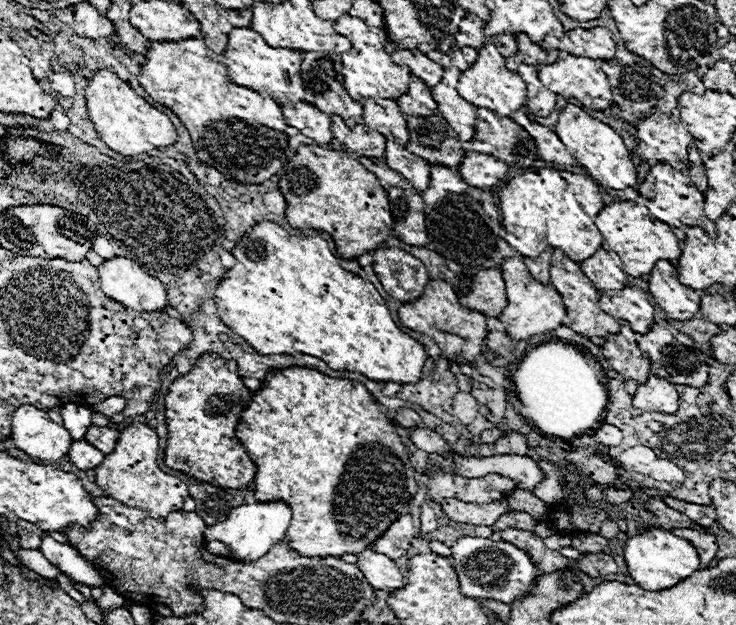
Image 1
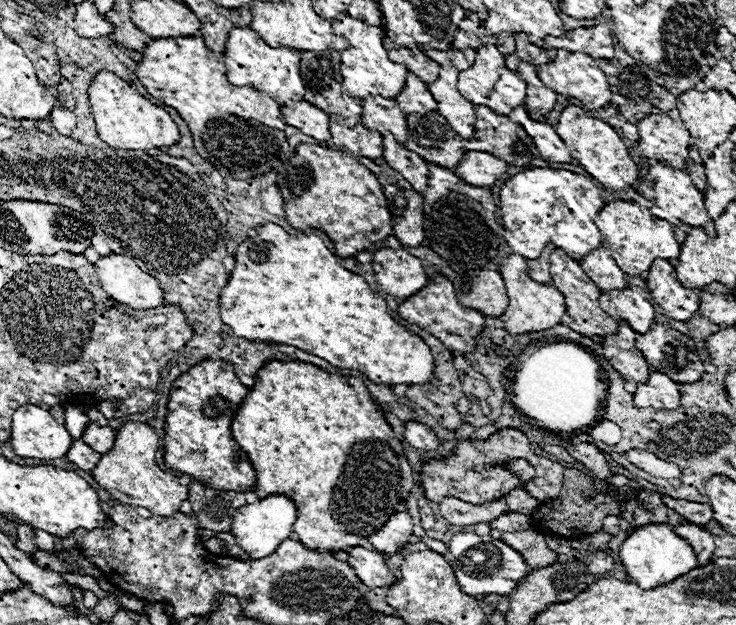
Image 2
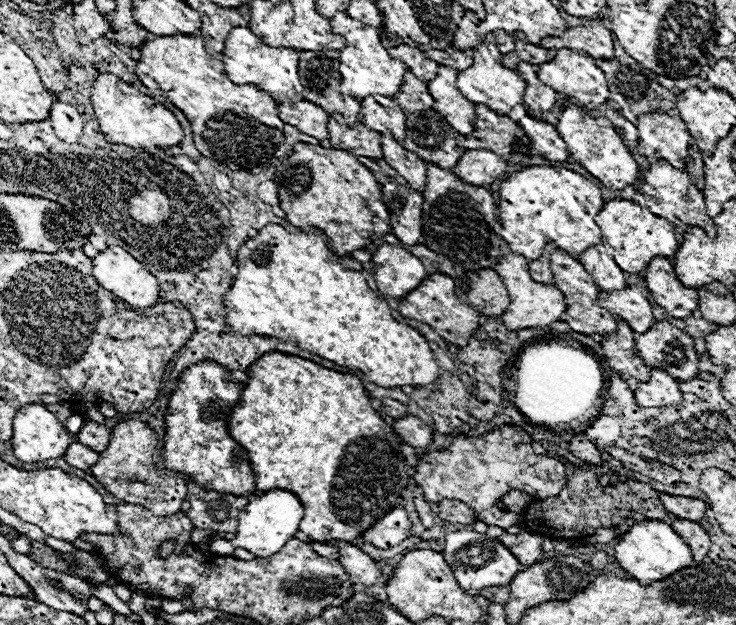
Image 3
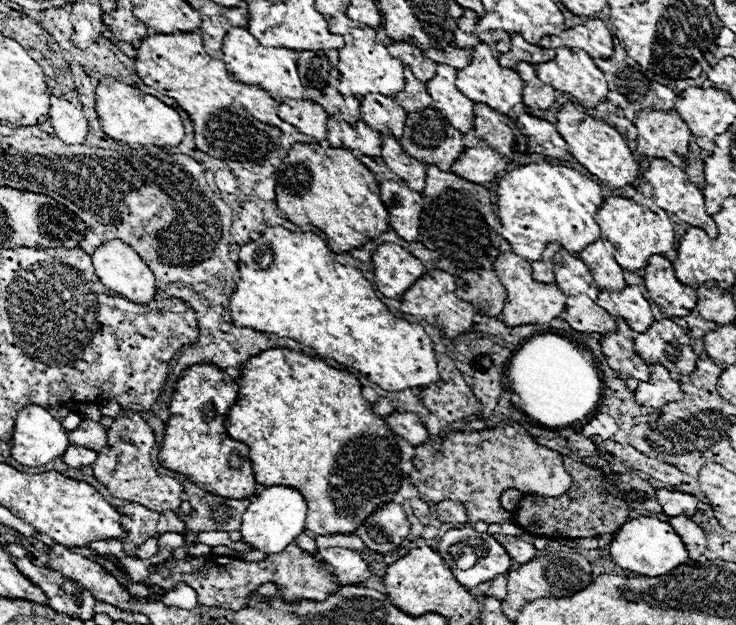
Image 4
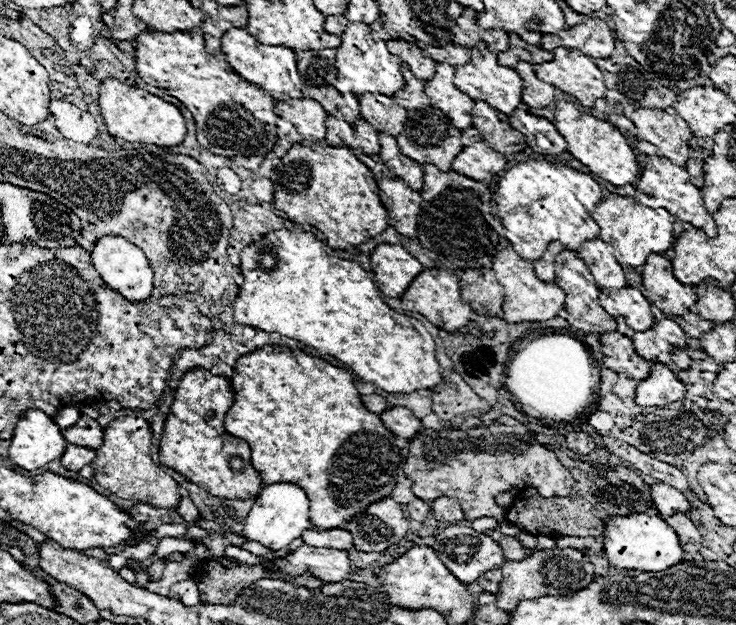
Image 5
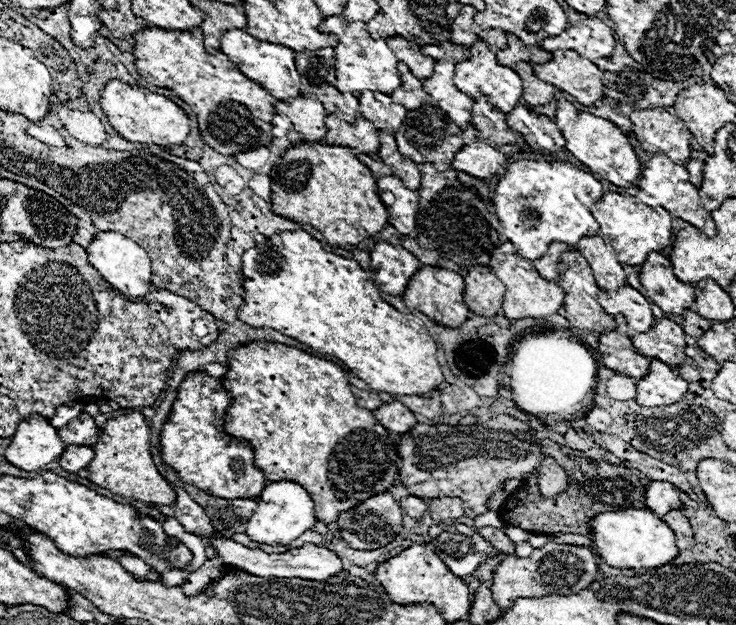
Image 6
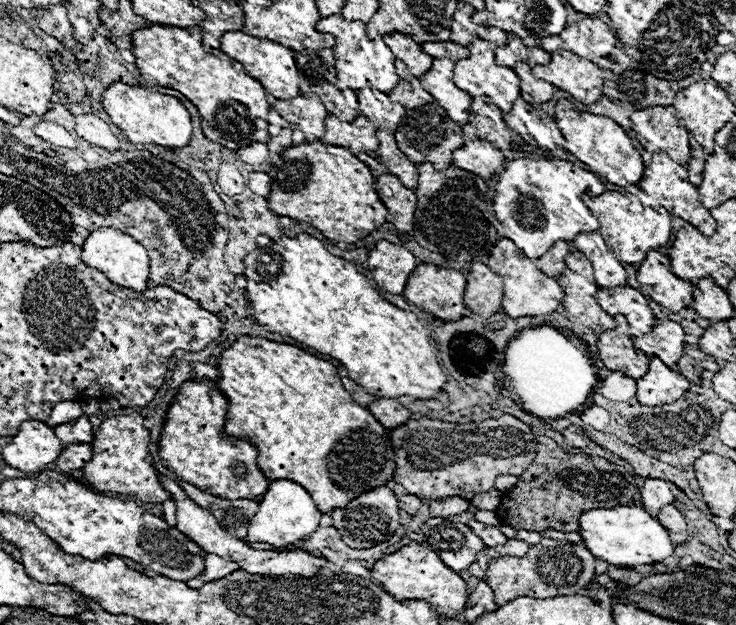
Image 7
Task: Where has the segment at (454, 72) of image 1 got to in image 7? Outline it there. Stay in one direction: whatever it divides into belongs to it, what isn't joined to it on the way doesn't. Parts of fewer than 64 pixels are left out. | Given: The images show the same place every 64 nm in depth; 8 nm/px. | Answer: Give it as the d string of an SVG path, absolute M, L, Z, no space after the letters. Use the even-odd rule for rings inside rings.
M434 58L430 72L422 76L422 88L432 94L432 98L446 110L446 114L460 126L468 124L472 98L466 92L460 92L452 82L454 62L448 58Z

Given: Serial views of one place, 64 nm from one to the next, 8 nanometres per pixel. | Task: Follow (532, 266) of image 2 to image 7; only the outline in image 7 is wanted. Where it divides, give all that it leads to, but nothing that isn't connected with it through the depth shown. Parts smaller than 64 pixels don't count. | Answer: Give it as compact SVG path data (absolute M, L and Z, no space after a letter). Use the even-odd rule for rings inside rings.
M556 242L544 256L540 256L538 260L534 260L536 262L536 266L546 274L546 276L552 276L552 278L556 278L556 276L560 276L562 274L562 270L566 268L566 264L564 264L564 258L566 258L566 254L570 252L570 244L568 242Z

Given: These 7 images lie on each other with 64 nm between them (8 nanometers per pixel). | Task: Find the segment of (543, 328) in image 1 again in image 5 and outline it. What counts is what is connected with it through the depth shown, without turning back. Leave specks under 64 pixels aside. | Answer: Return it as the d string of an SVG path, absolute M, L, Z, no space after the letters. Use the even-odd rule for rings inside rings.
M504 248L500 250L494 260L492 260L492 270L498 278L498 282L504 286L506 290L506 296L504 296L504 306L502 306L502 312L500 316L510 322L510 324L516 324L516 322L546 322L554 316L558 316L558 312L564 308L564 290L558 288L556 284L550 284L550 282L542 282L536 278L534 274L534 268L532 268L532 262L530 260L524 260L520 258L512 248Z

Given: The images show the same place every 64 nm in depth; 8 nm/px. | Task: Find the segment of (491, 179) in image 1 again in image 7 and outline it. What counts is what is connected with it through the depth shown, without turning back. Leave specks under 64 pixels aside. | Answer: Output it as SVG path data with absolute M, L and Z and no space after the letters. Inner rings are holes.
M468 140L452 156L454 156L452 166L472 172L480 178L490 178L506 164L506 158L502 156L502 152L486 140Z

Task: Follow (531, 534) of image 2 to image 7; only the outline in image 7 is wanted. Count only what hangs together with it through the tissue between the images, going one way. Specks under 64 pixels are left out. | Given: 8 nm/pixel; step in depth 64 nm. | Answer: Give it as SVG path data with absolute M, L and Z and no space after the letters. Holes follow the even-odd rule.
M472 520L468 526L476 532L476 536L482 538L482 542L486 546L502 546L502 544L508 542L508 538L496 526L484 526L484 524L476 522L476 520Z

